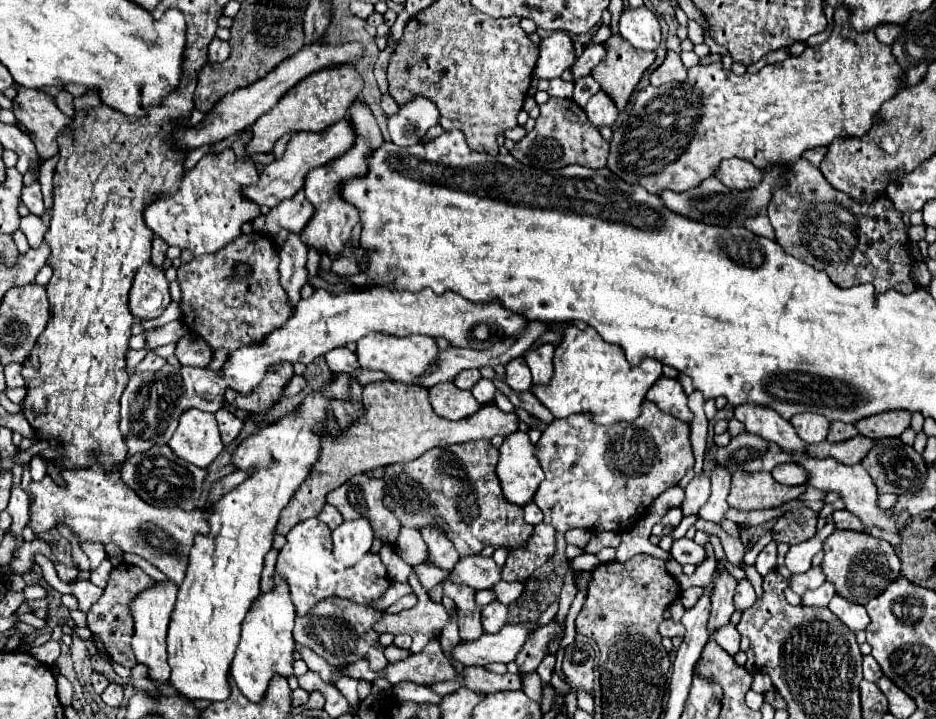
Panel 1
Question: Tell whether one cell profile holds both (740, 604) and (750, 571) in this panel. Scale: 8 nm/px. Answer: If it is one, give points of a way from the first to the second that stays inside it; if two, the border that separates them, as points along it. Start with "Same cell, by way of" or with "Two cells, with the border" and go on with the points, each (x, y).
Two cells, with the border (746, 578), (750, 580), (758, 599)

